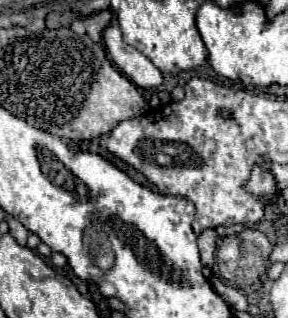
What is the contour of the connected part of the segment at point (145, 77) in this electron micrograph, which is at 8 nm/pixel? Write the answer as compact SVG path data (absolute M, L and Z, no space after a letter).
M116 21L110 23L110 27L104 31L104 45L112 57L112 61L120 67L120 71L134 81L142 89L152 89L162 85L162 73L160 69L140 51L124 43L122 31Z

